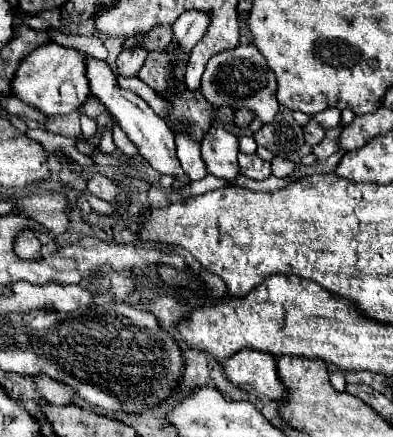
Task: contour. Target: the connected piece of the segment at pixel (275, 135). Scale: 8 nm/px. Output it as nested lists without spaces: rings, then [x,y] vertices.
[[[279,110],[275,120],[255,132],[253,138],[259,146],[269,148],[275,156],[289,160],[297,160],[299,150],[305,146],[303,128],[295,122],[289,110]]]

